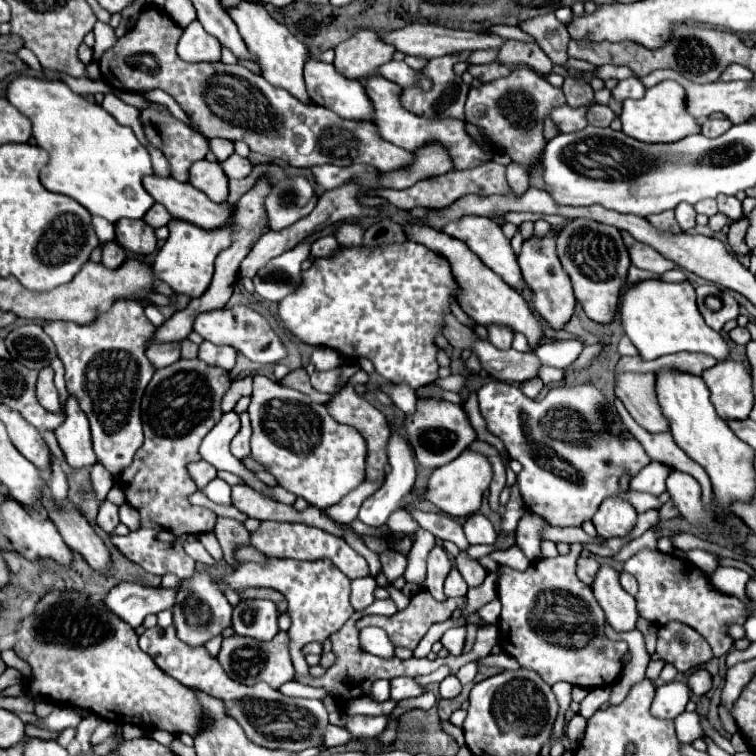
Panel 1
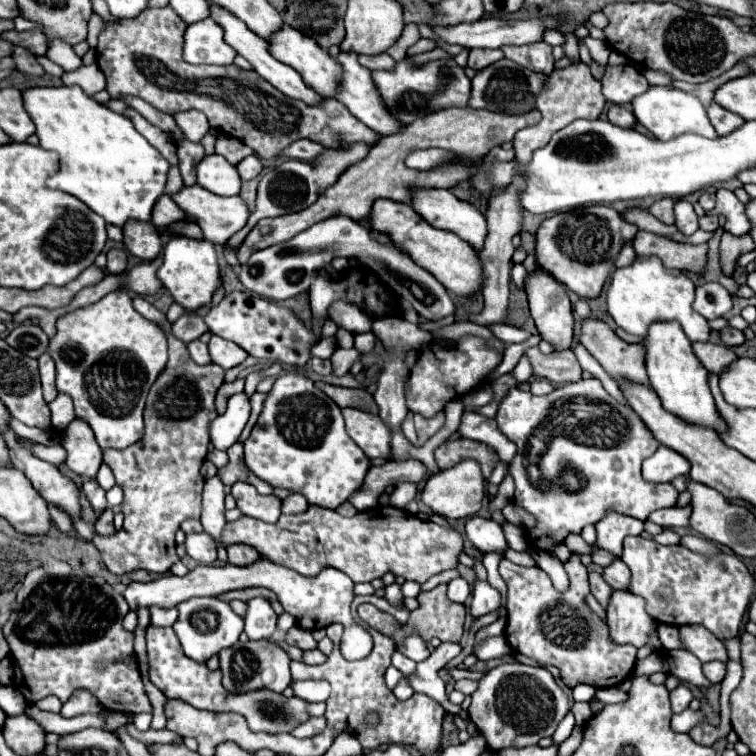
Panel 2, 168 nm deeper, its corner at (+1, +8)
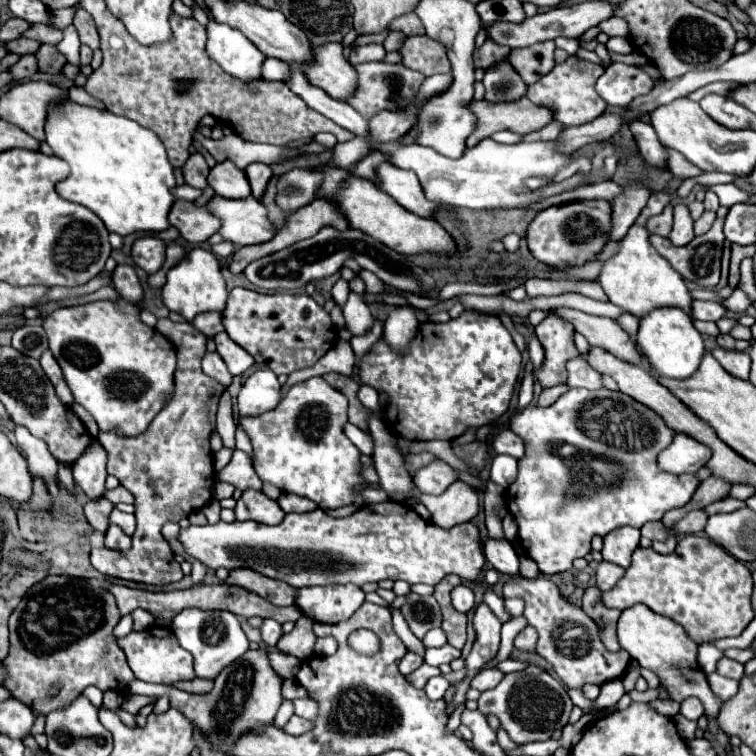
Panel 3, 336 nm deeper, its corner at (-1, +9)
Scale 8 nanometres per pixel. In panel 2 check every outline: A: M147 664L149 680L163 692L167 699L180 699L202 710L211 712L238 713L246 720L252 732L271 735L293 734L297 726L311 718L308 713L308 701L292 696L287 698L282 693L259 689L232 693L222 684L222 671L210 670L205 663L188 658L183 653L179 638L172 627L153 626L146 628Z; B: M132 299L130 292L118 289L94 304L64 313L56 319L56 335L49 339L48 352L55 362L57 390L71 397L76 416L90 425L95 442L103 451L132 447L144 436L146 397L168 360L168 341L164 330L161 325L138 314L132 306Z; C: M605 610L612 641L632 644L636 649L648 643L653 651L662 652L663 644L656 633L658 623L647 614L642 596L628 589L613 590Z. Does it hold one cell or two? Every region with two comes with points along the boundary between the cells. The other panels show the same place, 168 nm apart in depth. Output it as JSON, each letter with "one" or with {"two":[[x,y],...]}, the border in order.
{"A":"one","B":"one","C":"one"}

